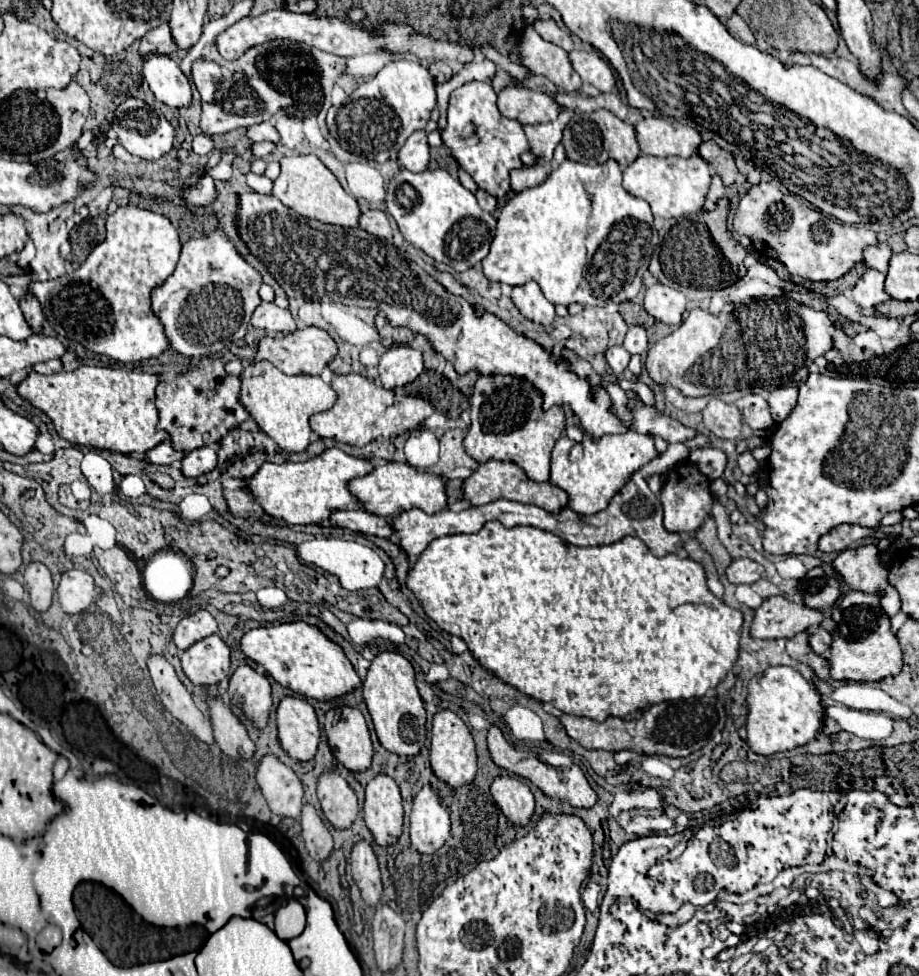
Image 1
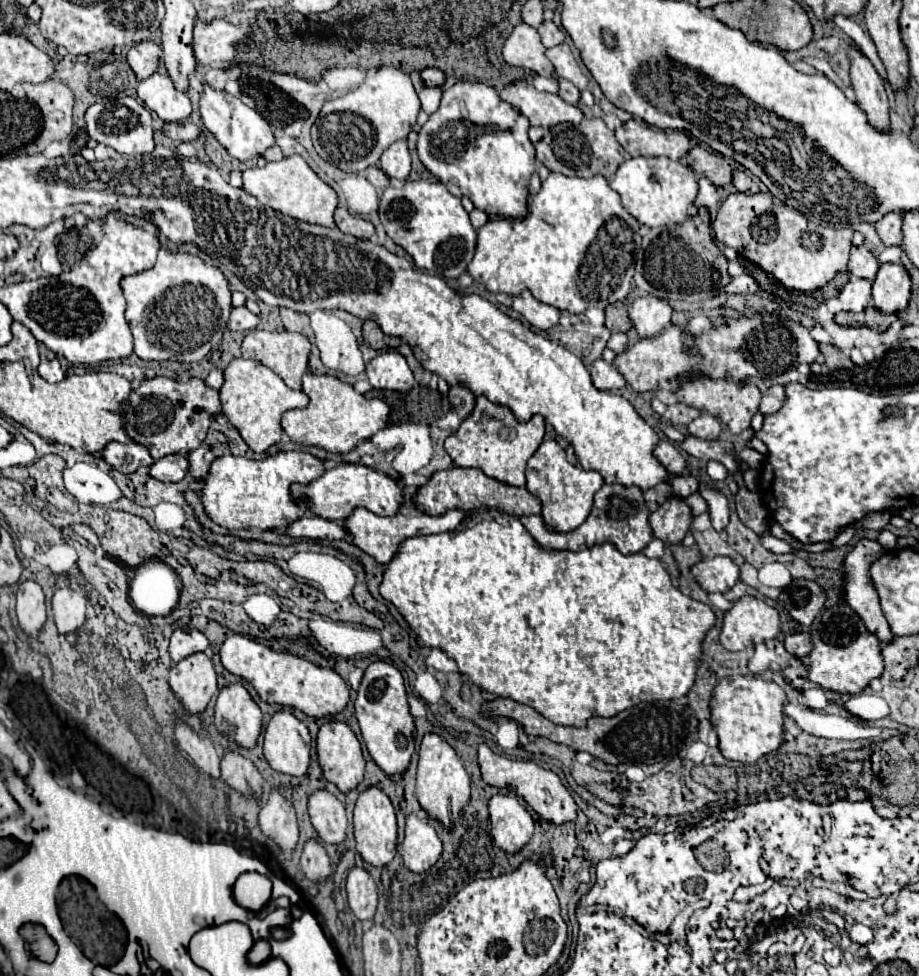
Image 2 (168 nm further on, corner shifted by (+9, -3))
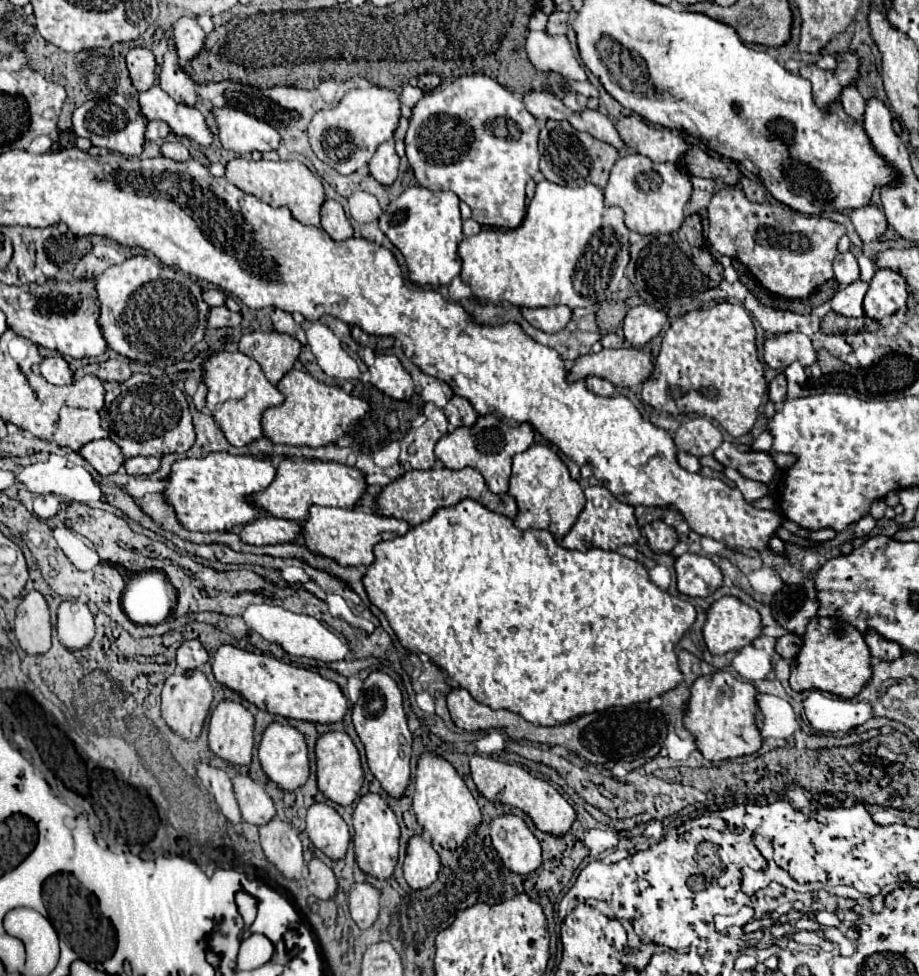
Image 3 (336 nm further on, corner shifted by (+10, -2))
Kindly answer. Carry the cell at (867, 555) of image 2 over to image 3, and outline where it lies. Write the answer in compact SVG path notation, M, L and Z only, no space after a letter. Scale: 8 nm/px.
M863 633L865 635L865 643L871 649L871 655L881 657L881 659L897 659L901 657L901 647L895 641L885 641L885 637L881 637L879 633Z

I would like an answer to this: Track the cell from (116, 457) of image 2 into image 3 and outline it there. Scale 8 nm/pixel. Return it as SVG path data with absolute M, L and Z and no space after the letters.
M109 437L87 443L79 451L79 455L85 461L89 461L93 465L93 469L99 471L101 475L113 475L125 463L125 457L121 453L121 447L115 441L109 441Z

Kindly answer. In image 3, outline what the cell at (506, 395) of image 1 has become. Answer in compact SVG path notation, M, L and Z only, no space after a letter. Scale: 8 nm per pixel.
M485 415L485 417L479 417L473 427L461 427L441 437L439 443L435 445L435 455L449 469L475 467L477 471L483 473L487 487L493 493L507 493L513 455L527 451L533 445L533 437L535 437L535 431L529 423L519 425L519 427L505 427L497 423L493 415Z

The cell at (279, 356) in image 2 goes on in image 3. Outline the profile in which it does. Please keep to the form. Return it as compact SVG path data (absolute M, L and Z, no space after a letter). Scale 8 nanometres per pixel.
M253 331L241 337L239 351L243 351L247 357L253 357L261 365L267 379L277 385L299 359L301 343L287 333Z

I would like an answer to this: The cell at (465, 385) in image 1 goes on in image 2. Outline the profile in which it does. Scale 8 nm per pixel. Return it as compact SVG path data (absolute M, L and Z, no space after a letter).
M452 386L448 398L450 398L452 410L460 416L460 420L464 420L464 418L468 418L472 414L476 398L474 398L474 394L466 386Z

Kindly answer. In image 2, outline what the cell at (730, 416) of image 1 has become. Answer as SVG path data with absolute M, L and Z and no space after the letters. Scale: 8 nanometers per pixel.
M700 414L698 418L694 418L690 424L688 424L688 434L690 436L696 436L700 440L716 440L720 436L720 422L716 416L712 414Z

